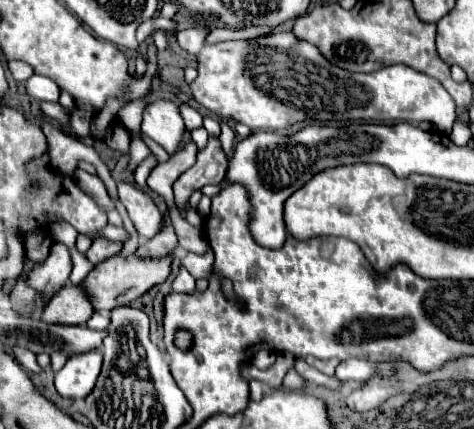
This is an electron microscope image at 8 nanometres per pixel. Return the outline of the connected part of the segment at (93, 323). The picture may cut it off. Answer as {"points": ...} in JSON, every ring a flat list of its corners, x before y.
{"points":[[96,311,90,319,88,319,88,327,92,327,92,329,106,329,108,327,108,321,110,321,110,317,108,317,108,313,106,311]]}

